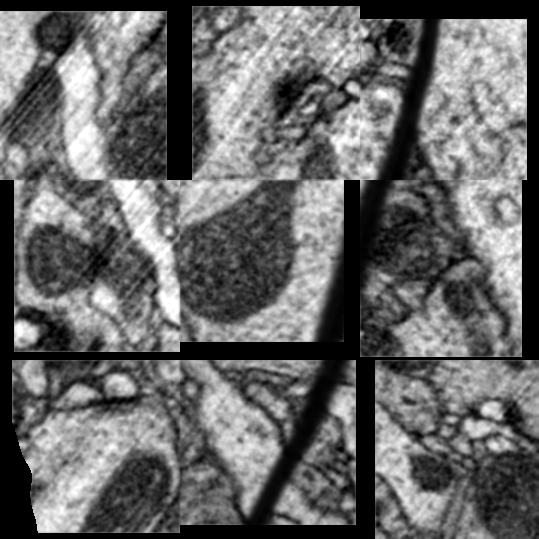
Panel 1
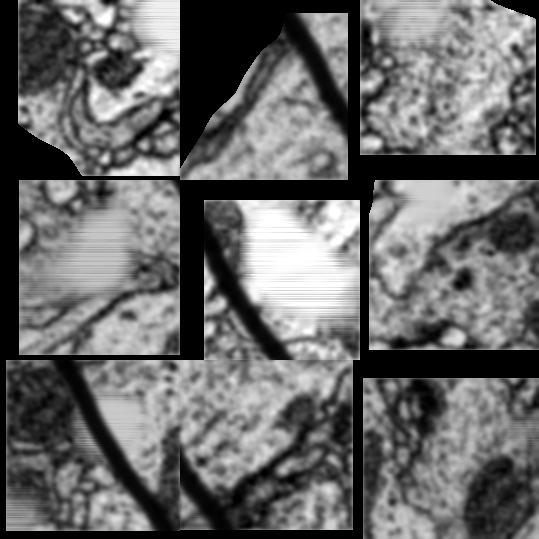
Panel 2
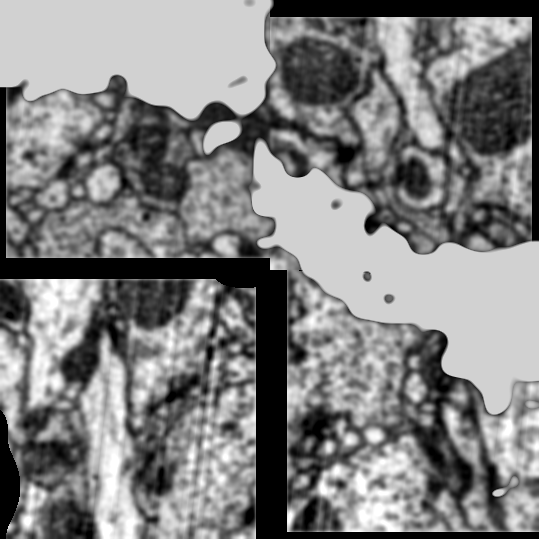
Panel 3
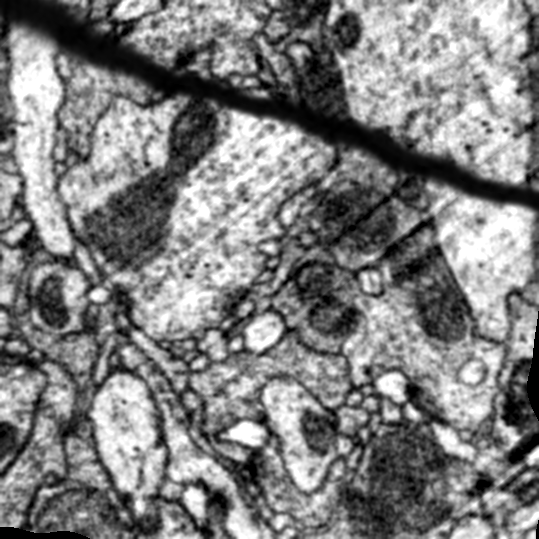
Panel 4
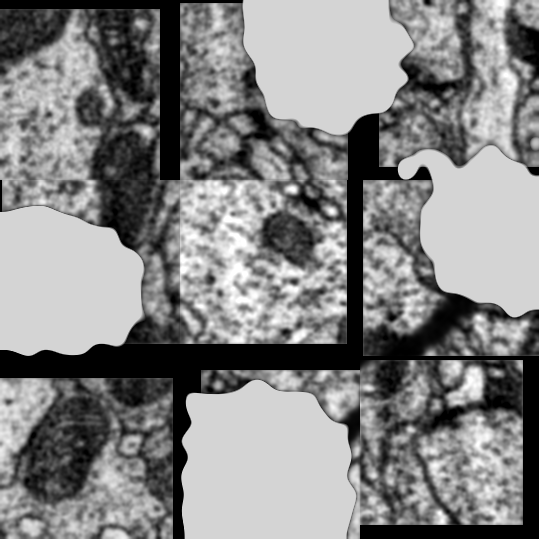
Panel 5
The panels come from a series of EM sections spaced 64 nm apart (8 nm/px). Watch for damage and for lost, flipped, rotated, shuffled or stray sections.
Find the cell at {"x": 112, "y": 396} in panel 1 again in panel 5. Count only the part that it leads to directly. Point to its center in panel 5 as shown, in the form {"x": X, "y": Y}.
{"x": 450, "y": 370}

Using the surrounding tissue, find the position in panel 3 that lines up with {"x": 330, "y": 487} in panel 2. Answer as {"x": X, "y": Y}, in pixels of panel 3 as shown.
{"x": 420, "y": 428}

